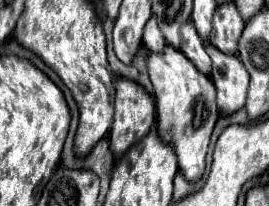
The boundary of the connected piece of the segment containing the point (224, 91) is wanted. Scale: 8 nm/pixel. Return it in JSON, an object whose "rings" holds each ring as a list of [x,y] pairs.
{"rings":[[[206,45],[208,55],[212,59],[210,77],[218,91],[218,109],[224,115],[230,115],[244,107],[246,89],[248,89],[248,73],[236,55],[220,53],[214,45]]]}

